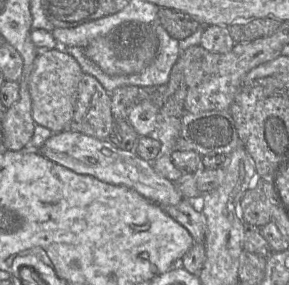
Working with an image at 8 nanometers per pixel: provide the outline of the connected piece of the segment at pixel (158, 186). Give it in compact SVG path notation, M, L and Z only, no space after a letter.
M67 129L49 137L39 152L77 174L89 175L108 184L125 186L158 205L176 205L183 200L173 182L159 175L152 162L143 160L135 151L117 148L109 140L100 140Z

